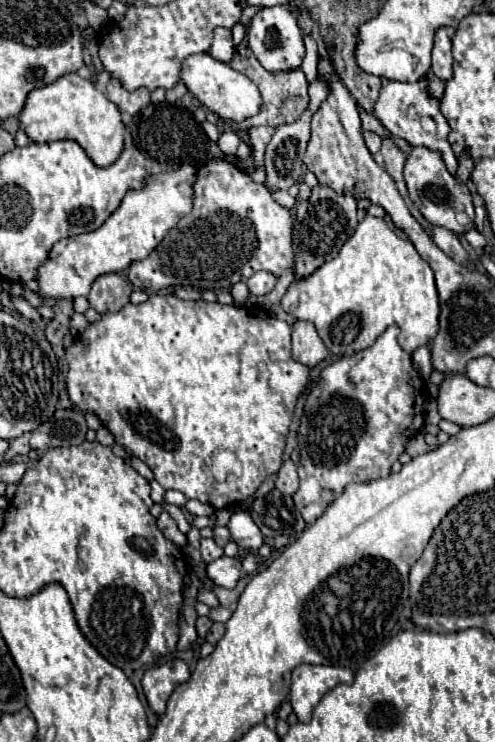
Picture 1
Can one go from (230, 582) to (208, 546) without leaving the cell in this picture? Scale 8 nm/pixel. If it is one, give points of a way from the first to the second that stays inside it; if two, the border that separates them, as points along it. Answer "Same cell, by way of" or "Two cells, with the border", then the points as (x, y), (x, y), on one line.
Two cells, with the border (205, 565), (210, 564), (210, 562), (213, 562), (214, 560), (220, 558), (220, 556), (224, 555)

